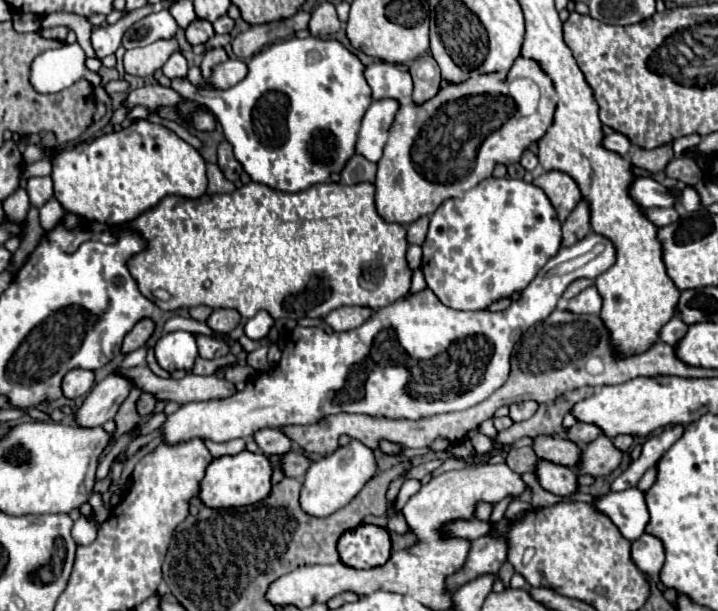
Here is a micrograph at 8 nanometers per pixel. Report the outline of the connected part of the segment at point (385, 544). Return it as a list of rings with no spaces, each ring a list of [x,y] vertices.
[[[360,525],[346,531],[338,541],[338,551],[342,563],[356,569],[370,569],[384,565],[390,559],[390,533],[386,527]]]

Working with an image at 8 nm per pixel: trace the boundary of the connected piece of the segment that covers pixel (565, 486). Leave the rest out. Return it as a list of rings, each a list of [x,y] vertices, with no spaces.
[[[542,459],[538,461],[538,477],[540,485],[558,497],[572,497],[580,487],[578,473],[574,469],[546,463]]]

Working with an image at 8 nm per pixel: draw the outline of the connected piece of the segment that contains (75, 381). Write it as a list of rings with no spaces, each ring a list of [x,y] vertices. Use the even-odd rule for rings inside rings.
[[[74,369],[70,371],[64,381],[62,381],[62,389],[64,395],[74,399],[80,395],[86,395],[90,389],[94,387],[94,371],[84,371],[84,369]]]

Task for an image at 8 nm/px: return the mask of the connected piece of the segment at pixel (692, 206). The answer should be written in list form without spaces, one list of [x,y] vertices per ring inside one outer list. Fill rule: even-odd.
[[[684,187],[684,191],[682,191],[682,205],[684,205],[684,209],[686,211],[698,211],[698,209],[702,209],[702,203],[700,203],[700,197],[698,197],[698,191],[694,189],[694,187]]]

